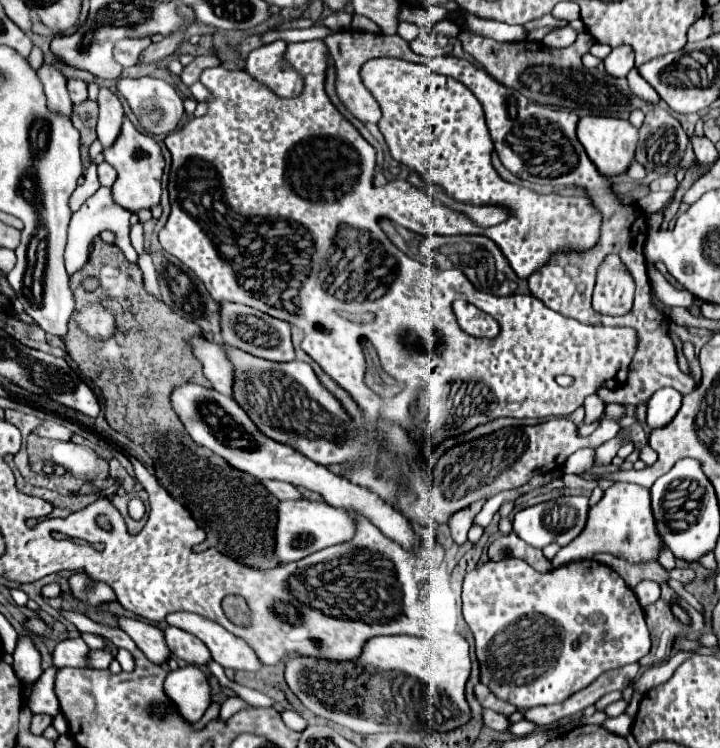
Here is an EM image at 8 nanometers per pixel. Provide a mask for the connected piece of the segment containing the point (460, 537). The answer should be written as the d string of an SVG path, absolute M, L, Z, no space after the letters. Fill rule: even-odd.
M486 499L474 501L472 505L468 505L468 507L464 507L464 509L460 509L460 511L456 511L456 513L450 515L450 519L448 519L448 527L450 527L450 531L452 531L452 539L454 539L456 543L464 543L464 541L466 541L468 529L472 527L474 517L478 515L478 511L482 509L484 503L486 503Z

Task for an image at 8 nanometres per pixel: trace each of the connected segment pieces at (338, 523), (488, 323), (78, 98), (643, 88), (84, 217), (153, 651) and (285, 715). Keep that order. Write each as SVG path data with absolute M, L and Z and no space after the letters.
M282 501L278 505L278 525L276 525L276 553L282 563L300 561L320 549L340 545L356 535L354 519L324 501Z
M454 301L452 305L454 315L458 317L460 327L470 333L472 337L496 337L500 333L500 325L494 317L488 317L488 313L480 311L478 307L470 305L468 301Z
M70 79L70 81L68 81L68 93L70 93L72 103L82 103L82 101L88 99L86 83L80 81L80 79Z
M632 69L630 73L628 73L628 87L630 87L630 91L636 95L636 97L640 97L642 101L646 99L648 103L652 103L652 105L658 105L660 103L660 97L658 97L658 93L638 75L638 71L636 69Z
M100 187L90 199L84 201L84 205L72 215L70 227L68 227L67 243L64 251L65 268L68 275L74 275L78 269L84 267L84 263L88 260L88 246L92 242L92 237L96 237L98 233L102 233L104 229L110 229L116 233L116 245L122 249L122 253L126 255L126 259L132 265L138 265L138 253L134 251L132 243L130 243L130 213L126 213L126 209L122 209L120 205L114 205L112 197L110 197L110 187Z
M116 615L118 627L138 645L138 649L154 663L162 663L170 657L170 649L166 649L164 631L156 625L150 625L140 619L130 619L124 615Z
M282 711L282 721L286 723L286 727L290 727L294 731L304 731L308 725L296 711Z

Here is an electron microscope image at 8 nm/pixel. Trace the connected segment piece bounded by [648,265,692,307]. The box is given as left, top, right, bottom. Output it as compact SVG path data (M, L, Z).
M650 265L648 277L652 281L654 297L658 297L660 303L664 303L668 307L692 307L692 293L688 293L686 289L676 289L674 285L670 285L664 279L664 275L656 269L656 265Z

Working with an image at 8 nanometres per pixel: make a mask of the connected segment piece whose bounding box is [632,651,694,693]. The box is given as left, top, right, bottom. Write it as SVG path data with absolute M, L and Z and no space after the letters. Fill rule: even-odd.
M678 651L674 657L670 657L666 663L660 663L658 666L650 667L650 669L646 669L634 683L632 683L632 689L634 691L640 691L640 693L646 693L646 691L650 691L654 687L665 683L676 671L676 667L682 663L682 661L686 661L686 659L690 659L694 653L692 651Z

